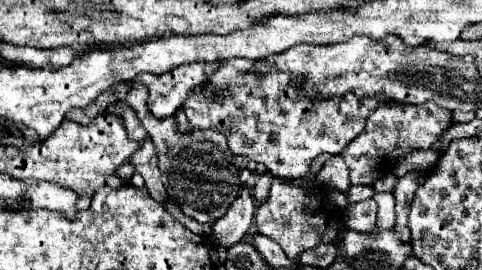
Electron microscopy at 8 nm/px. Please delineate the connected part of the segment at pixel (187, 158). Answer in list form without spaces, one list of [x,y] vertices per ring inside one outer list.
[[[145,86],[141,88],[139,94],[127,94],[127,104],[135,108],[141,124],[145,126],[147,134],[155,144],[159,168],[161,168],[161,180],[165,184],[169,198],[183,208],[185,216],[197,222],[219,220],[241,190],[239,170],[233,164],[233,154],[229,150],[227,138],[215,130],[193,130],[191,134],[181,136],[177,132],[175,118],[173,116],[155,118],[147,108],[147,100],[149,94]]]

